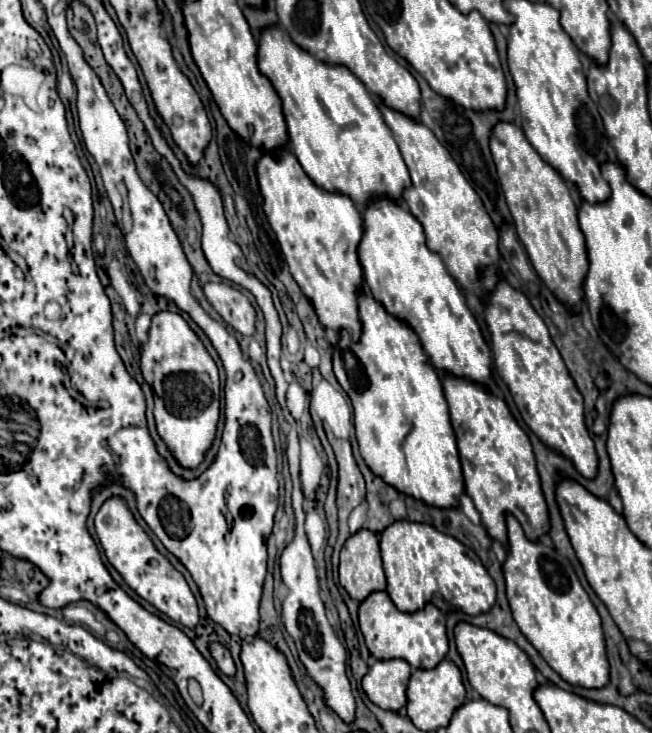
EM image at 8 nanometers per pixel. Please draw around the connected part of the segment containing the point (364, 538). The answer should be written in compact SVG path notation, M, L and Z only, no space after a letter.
M360 530L346 540L340 552L340 584L358 602L386 588L378 536L374 532Z

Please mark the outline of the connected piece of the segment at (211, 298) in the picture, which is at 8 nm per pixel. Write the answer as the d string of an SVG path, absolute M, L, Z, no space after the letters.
M206 284L204 294L214 310L240 334L254 334L256 312L250 300L230 284Z

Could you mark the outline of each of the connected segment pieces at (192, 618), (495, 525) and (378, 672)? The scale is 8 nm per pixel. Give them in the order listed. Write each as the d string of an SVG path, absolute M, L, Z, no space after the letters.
M120 496L108 498L100 506L100 510L94 518L94 528L96 528L96 534L100 536L102 548L106 550L108 562L114 562L114 568L120 572L120 576L126 580L126 584L138 596L148 600L154 608L158 608L162 614L166 614L174 622L180 622L188 628L194 628L198 624L200 619L198 604L188 582L170 564L170 560L156 550L150 536L144 532L144 528L132 516L124 498L120 498Z
M446 374L442 386L458 440L466 494L480 512L488 536L506 548L506 514L512 514L532 542L540 540L540 536L550 528L550 516L526 432L516 424L508 406L480 384Z
M378 660L362 680L366 696L380 708L398 712L406 706L410 664L404 660Z

